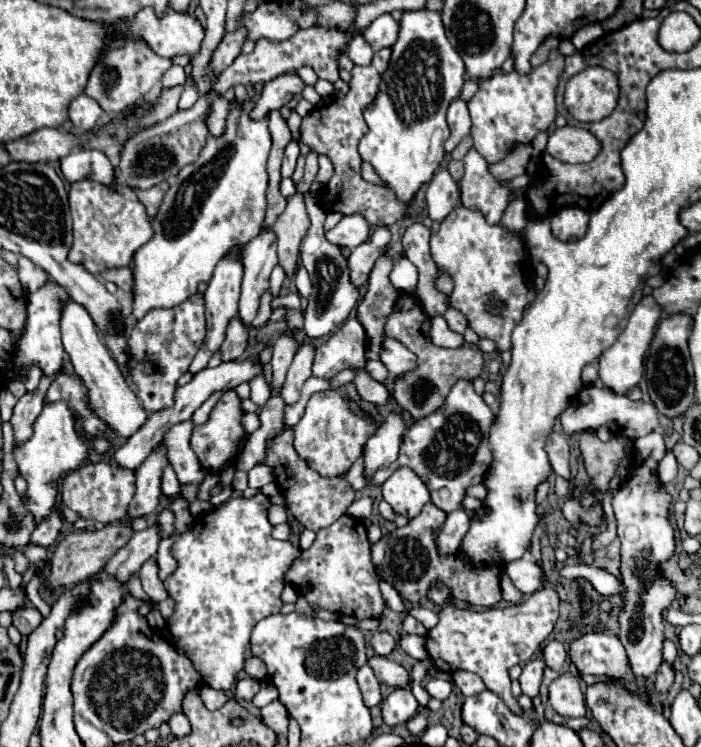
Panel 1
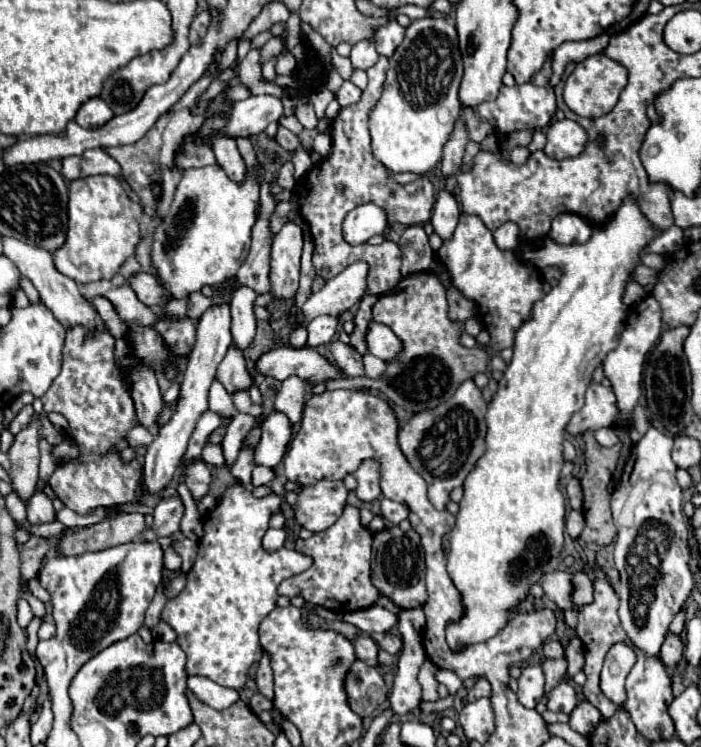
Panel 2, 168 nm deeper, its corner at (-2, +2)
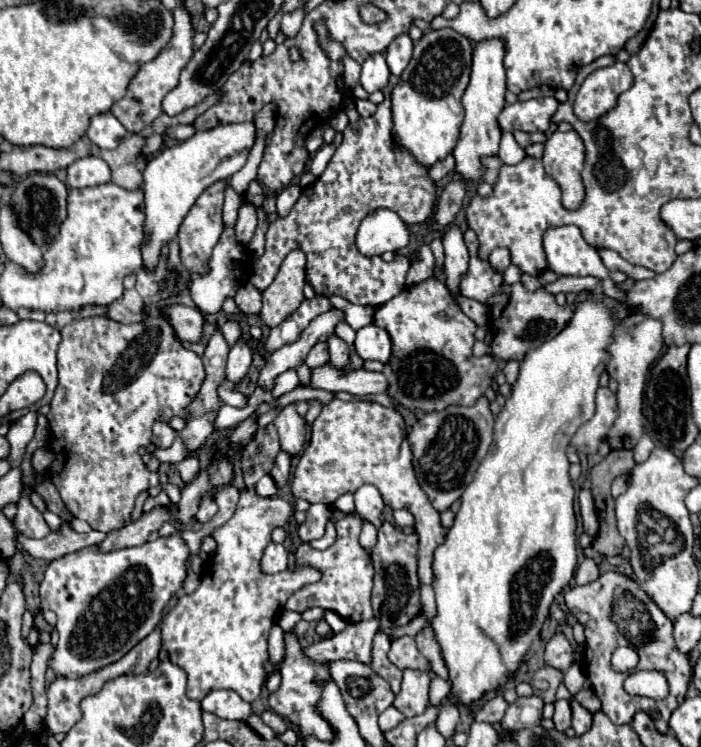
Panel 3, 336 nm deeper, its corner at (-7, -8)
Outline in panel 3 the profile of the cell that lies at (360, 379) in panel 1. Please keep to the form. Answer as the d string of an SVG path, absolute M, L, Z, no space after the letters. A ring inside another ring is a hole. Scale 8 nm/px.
M330 336L328 346L330 346L330 364L336 368L346 368L350 364L348 344L344 340L340 340L338 336Z

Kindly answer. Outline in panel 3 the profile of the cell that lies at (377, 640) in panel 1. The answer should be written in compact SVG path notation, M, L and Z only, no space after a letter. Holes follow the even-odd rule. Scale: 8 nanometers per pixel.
M402 636L392 642L392 648L388 652L388 658L394 666L400 670L404 668L416 668L416 670L428 670L428 660L418 652L414 638Z

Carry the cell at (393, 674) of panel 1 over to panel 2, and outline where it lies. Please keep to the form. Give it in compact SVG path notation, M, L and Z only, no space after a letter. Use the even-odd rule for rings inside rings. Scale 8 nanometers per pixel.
M357 636L353 640L353 648L355 648L355 656L359 660L367 662L369 666L377 666L377 644L373 642L373 638Z

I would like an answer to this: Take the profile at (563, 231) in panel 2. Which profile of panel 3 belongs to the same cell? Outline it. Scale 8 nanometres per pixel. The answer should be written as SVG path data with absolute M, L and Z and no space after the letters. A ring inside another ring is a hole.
M558 226L558 228L550 228L544 234L544 250L548 256L548 268L554 270L556 274L562 276L594 276L600 278L604 284L604 294L616 302L626 302L626 292L610 278L608 268L602 264L598 250L592 248L580 234L580 228L576 226Z

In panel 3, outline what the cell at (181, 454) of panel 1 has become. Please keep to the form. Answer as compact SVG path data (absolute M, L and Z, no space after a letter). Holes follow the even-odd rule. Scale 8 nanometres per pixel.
M208 492L208 494L204 494L204 496L202 496L202 500L200 500L200 508L198 508L196 520L204 524L204 522L208 522L216 512L218 512L218 506L216 506L216 502L214 502L212 494L210 494L210 492Z

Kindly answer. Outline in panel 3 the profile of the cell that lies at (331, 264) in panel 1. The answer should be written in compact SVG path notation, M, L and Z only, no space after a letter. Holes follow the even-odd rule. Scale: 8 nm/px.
M318 342L312 346L312 350L306 356L306 364L308 368L318 368L324 366L328 362L328 344L326 342Z

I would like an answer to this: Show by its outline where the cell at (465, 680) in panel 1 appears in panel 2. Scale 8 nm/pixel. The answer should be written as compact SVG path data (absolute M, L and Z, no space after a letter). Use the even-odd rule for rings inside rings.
M481 678L481 680L467 692L467 700L469 700L469 702L479 700L479 698L489 698L489 696L491 696L491 684L489 684L485 678Z

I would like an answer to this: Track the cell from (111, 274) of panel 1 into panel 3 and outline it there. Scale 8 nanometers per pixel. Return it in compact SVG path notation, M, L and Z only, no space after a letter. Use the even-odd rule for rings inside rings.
M168 304L162 308L162 314L172 324L174 332L180 340L198 342L202 338L204 316L196 308L188 308L182 304ZM200 316L202 316L202 320L200 320Z

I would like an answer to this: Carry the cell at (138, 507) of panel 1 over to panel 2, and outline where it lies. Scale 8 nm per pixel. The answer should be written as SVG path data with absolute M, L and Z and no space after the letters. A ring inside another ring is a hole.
M219 304L219 306L211 306L199 320L197 324L197 338L193 344L193 350L187 358L187 368L183 372L183 382L181 382L181 390L179 390L179 400L175 406L175 412L171 416L171 420L161 428L161 432L157 434L157 438L153 440L153 444L147 448L147 456L145 456L145 464L143 464L143 484L147 488L147 492L161 492L167 482L171 480L173 472L177 470L179 462L183 460L183 454L187 450L187 442L195 430L197 420L201 418L203 412L209 410L207 406L207 394L209 394L209 386L215 380L215 372L219 362L225 358L231 342L231 314L229 314L229 304Z

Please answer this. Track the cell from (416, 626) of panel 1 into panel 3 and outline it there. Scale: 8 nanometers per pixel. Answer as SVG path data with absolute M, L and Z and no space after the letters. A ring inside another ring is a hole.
M404 670L404 680L402 680L402 690L394 700L394 706L404 714L404 716L416 716L422 714L428 706L428 684L430 676L420 670Z

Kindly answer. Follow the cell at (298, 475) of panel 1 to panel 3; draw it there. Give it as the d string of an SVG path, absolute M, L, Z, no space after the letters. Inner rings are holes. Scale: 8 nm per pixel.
M312 504L306 512L306 520L304 524L300 524L298 528L298 534L304 542L310 542L310 540L316 540L316 538L322 538L324 536L324 530L326 530L326 524L334 518L334 508L330 504Z

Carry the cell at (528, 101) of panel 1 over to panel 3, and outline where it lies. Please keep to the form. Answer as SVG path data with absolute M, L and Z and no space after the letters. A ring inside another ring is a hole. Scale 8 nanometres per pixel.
M554 96L506 104L498 116L498 124L504 132L546 132L556 108L558 100Z

